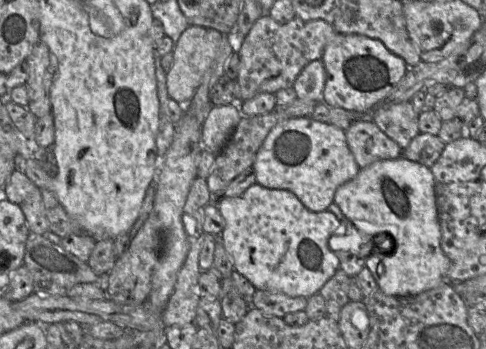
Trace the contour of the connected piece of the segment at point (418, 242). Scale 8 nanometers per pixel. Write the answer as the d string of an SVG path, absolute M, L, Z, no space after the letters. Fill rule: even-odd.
M403 154L397 159L374 162L360 169L354 179L337 188L334 203L355 228L378 237L374 242L374 252L366 259L365 267L371 271L378 289L384 294L395 297L414 296L447 281L451 261L441 248L435 182L429 167L410 161ZM385 243L388 243L388 250L381 252L385 250Z

